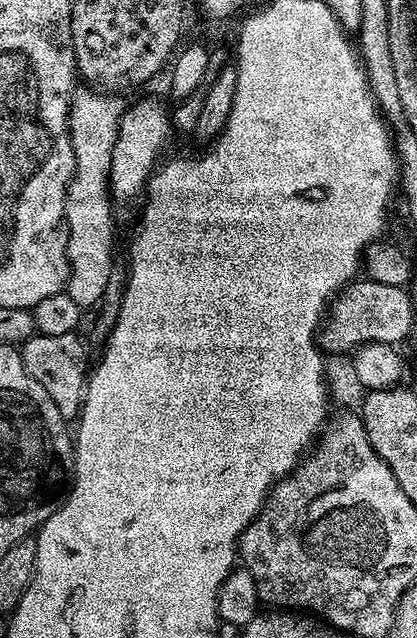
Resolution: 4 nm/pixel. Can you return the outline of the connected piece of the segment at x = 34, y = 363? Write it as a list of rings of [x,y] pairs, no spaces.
[[[75,331],[66,334],[33,334],[19,345],[20,357],[34,382],[50,394],[54,406],[58,406],[58,414],[72,422],[79,417],[80,408],[84,404],[84,389],[90,375],[90,360],[84,344]]]

